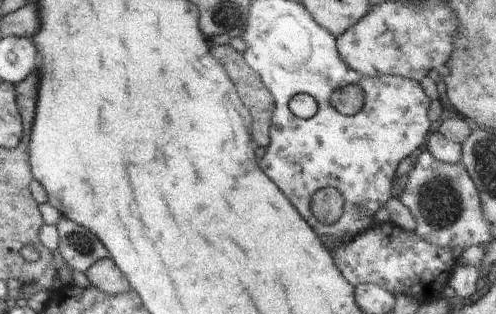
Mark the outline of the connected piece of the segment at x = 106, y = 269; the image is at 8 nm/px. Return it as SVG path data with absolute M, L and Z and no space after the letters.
M109 257L96 261L85 275L94 287L112 295L131 289L128 280Z

